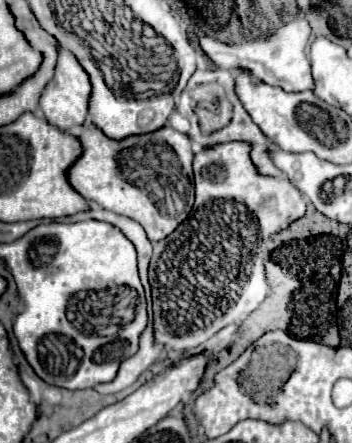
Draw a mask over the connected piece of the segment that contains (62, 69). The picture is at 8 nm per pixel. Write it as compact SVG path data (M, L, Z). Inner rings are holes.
M61 49L59 53L59 61L57 61L57 69L55 69L55 77L53 81L45 87L43 95L41 95L41 111L45 113L45 119L59 127L59 129L71 129L75 125L83 125L87 119L87 109L89 109L89 97L91 97L91 81L87 77L87 71L79 65L79 61L75 61L75 55L67 49Z

